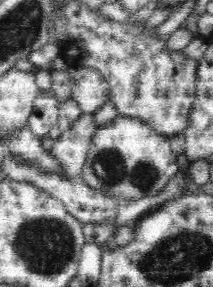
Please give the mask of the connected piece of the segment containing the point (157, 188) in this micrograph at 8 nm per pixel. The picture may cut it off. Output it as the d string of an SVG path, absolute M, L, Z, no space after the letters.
M118 115L113 124L100 128L94 135L82 178L86 187L94 192L116 202L131 204L157 196L177 178L182 168L185 168L184 161L174 155L168 138L160 136L158 131L138 119Z

